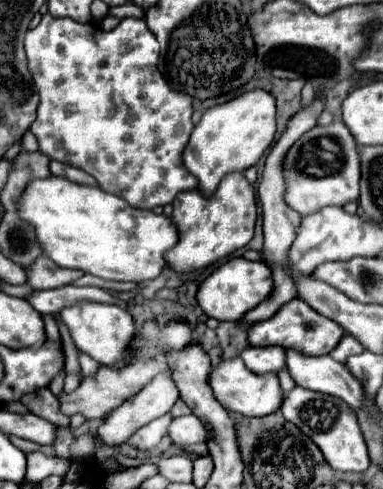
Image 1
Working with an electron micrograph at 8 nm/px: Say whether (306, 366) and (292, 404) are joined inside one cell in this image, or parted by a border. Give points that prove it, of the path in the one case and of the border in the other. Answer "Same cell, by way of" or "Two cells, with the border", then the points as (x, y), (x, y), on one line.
Two cells, with the border (297, 386), (341, 398), (357, 413)

